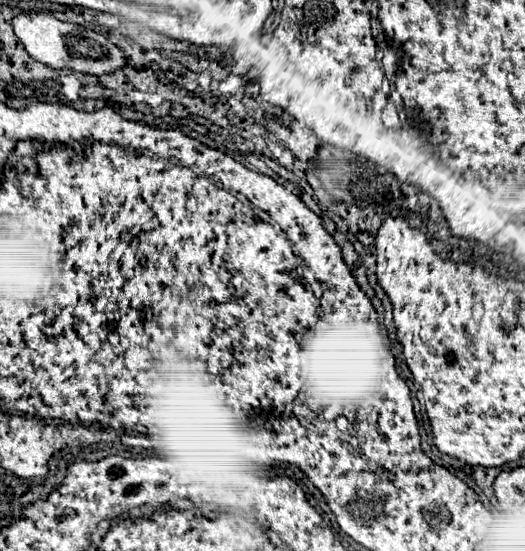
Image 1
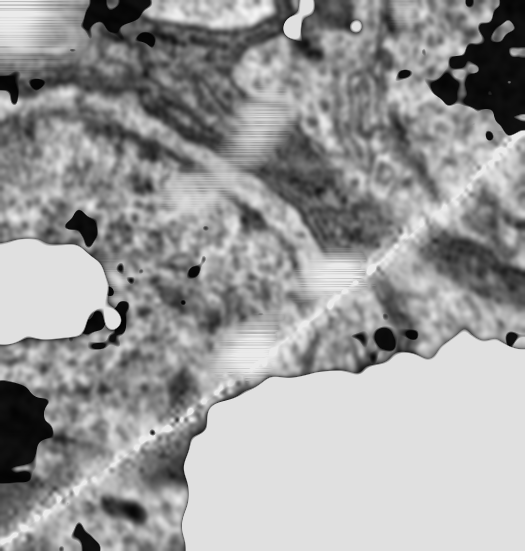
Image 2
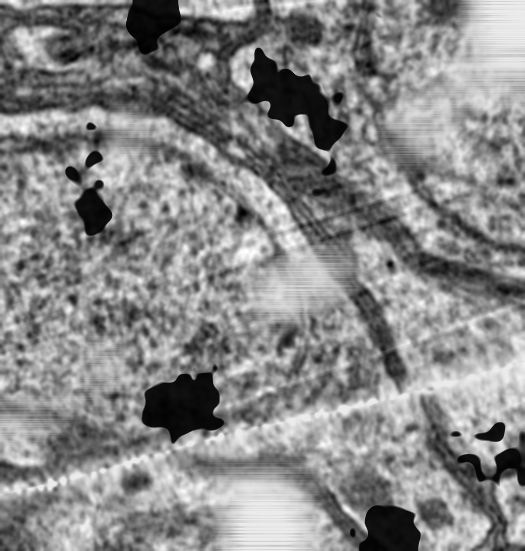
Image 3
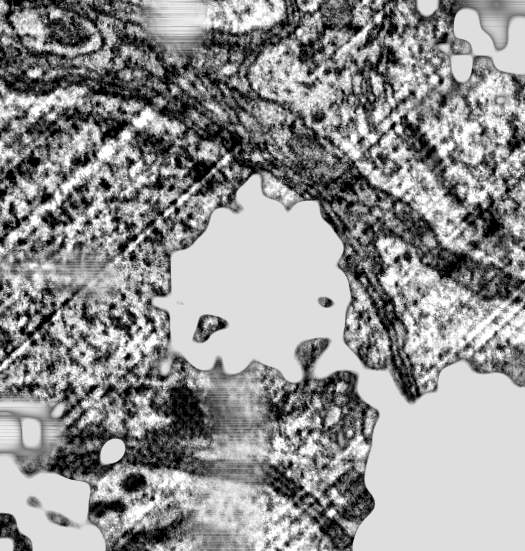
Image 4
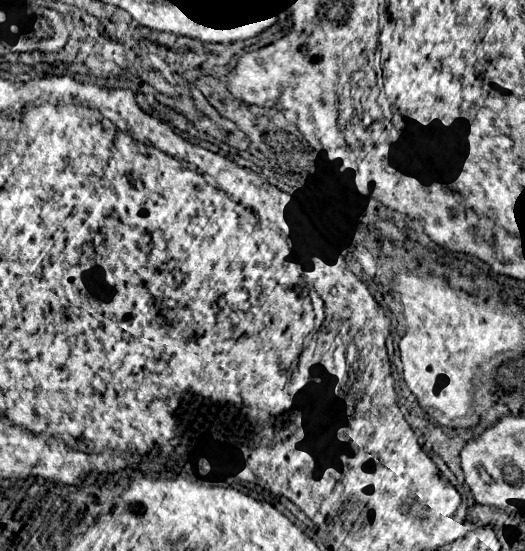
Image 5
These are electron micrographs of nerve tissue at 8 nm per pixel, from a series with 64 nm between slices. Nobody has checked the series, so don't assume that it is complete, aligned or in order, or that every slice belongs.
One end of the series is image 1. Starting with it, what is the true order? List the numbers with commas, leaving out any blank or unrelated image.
1, 3, 4, 2, 5

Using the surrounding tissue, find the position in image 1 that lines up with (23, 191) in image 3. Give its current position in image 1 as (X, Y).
(47, 195)

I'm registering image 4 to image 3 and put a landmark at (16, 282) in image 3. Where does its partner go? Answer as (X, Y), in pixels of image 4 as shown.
(29, 268)

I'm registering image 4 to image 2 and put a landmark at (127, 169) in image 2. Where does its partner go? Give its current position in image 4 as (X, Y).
(138, 165)

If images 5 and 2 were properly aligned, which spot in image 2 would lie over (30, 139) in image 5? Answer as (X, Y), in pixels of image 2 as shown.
(37, 150)

